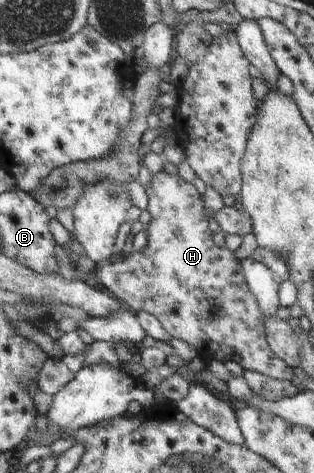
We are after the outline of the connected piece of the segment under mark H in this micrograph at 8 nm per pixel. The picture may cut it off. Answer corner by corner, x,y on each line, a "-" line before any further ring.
159,171
150,178
145,194
145,210
150,215
150,221
144,228
146,247
139,252
132,250
118,262
94,266
94,285
104,286
132,314
143,311
156,318
171,339
179,339
192,346
205,364
212,360
236,363
243,370
255,371
278,381
292,382
294,376
291,371
272,354
265,342
264,318
244,285
234,253
213,244
201,196
194,186
181,180
178,175
170,176

